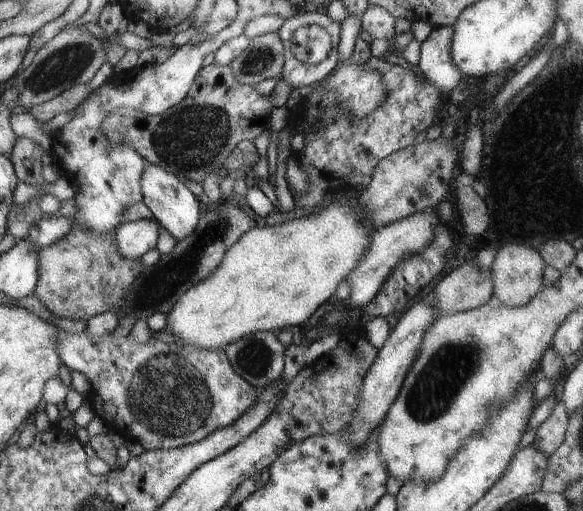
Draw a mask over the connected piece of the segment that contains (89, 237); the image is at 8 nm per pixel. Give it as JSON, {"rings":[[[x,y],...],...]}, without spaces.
{"rings":[[[77,223],[71,227],[71,233],[41,248],[39,278],[33,294],[52,314],[64,319],[87,321],[123,304],[124,297],[145,266],[141,258],[130,259],[120,255],[116,230],[98,233]]]}

